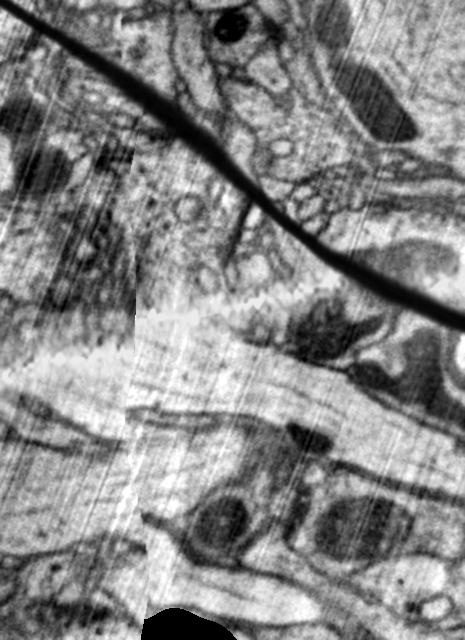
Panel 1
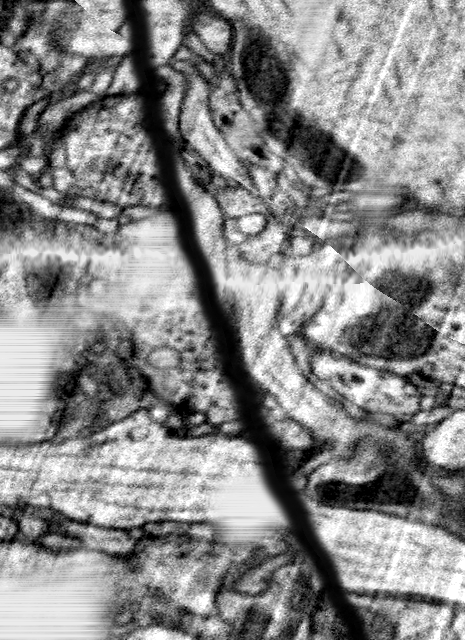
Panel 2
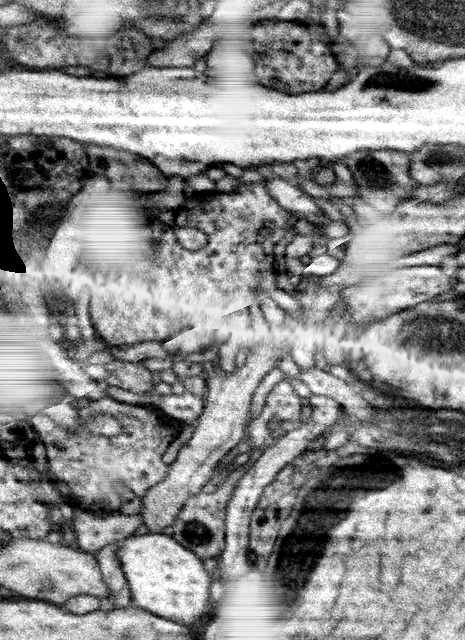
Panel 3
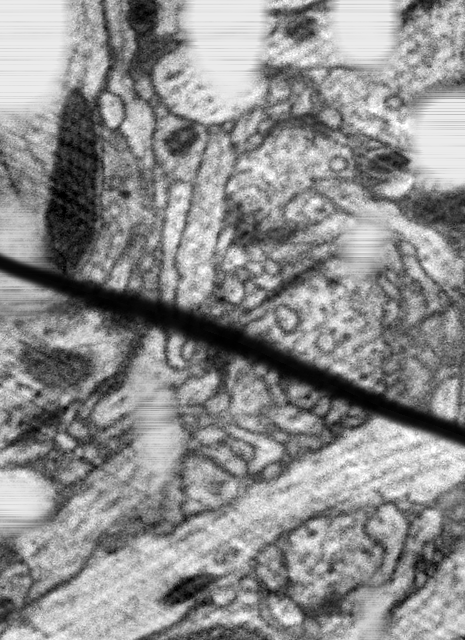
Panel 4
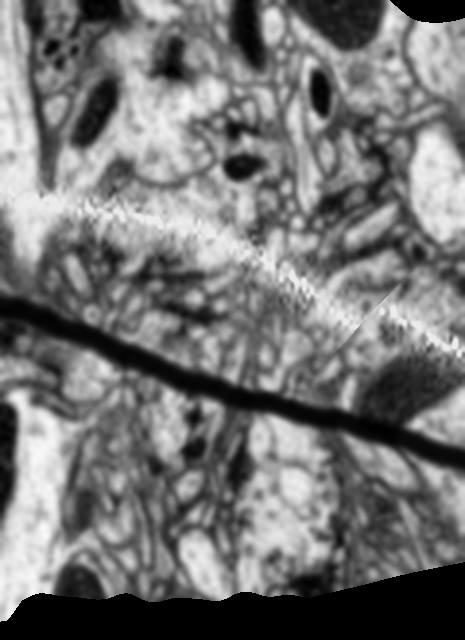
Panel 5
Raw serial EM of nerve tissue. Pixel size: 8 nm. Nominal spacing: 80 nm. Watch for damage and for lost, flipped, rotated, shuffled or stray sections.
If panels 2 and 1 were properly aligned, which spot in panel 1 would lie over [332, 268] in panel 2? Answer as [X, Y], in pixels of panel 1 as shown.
[356, 197]

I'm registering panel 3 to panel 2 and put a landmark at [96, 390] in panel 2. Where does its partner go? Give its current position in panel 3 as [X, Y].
[138, 199]

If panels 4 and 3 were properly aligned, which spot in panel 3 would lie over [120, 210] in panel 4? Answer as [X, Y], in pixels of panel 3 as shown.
[274, 496]

